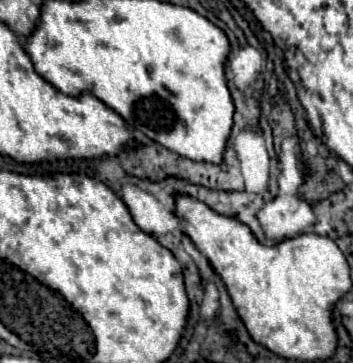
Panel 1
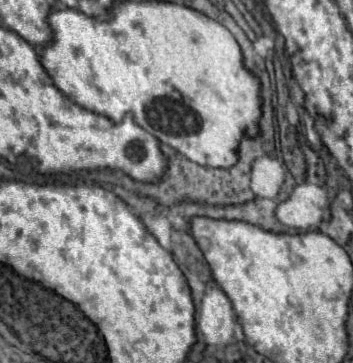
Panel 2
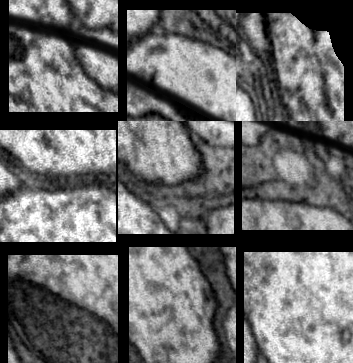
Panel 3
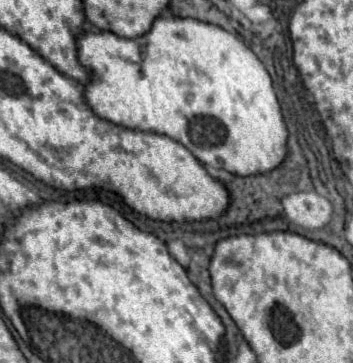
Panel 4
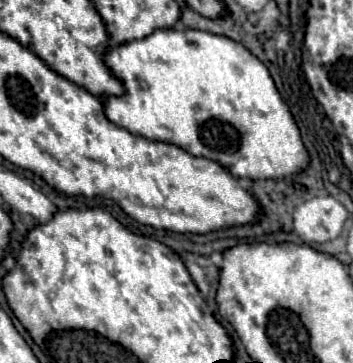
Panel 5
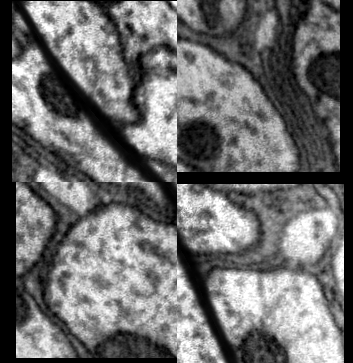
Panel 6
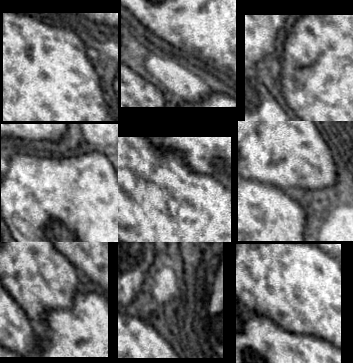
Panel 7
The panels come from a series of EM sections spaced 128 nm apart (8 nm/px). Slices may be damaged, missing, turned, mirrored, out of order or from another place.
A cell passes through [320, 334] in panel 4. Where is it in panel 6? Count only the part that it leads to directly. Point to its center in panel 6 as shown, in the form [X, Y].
[274, 337]

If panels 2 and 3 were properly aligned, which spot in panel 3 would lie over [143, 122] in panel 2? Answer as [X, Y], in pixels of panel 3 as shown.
[158, 113]

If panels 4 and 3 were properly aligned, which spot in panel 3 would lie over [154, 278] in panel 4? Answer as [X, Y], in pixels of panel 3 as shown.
[169, 272]

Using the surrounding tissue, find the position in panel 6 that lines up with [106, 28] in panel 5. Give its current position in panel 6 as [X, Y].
[109, 33]

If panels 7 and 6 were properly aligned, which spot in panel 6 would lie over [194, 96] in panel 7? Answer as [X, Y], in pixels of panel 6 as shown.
[101, 220]

